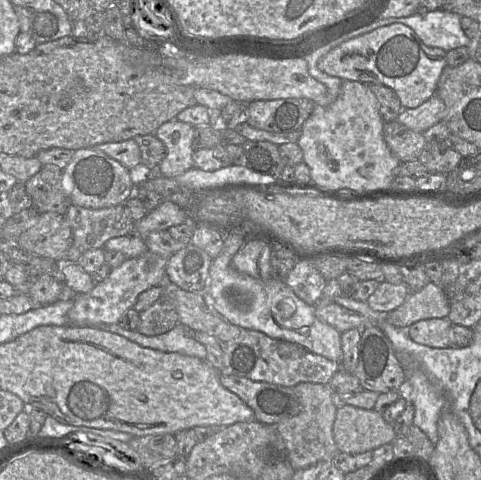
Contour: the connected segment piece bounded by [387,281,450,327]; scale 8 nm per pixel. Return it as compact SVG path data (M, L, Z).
M429 281L421 290L410 292L399 307L387 313L387 322L395 327L410 327L420 320L445 318L449 312L445 292Z

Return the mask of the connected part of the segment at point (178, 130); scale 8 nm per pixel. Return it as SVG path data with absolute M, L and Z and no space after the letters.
M177 119L162 124L155 132L166 147L166 156L157 168L165 178L174 178L194 167L192 141L195 127Z

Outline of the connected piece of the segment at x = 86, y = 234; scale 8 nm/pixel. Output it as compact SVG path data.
M125 203L101 209L89 209L70 204L63 216L73 234L73 243L64 257L64 263L77 263L84 252L103 248L109 239L135 233L134 221Z

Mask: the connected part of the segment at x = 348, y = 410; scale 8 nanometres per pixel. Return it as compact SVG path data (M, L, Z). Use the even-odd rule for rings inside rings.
M345 404L337 409L333 424L333 437L340 452L355 455L392 443L396 438L396 433L393 424L387 423L382 414L374 409L366 410Z

